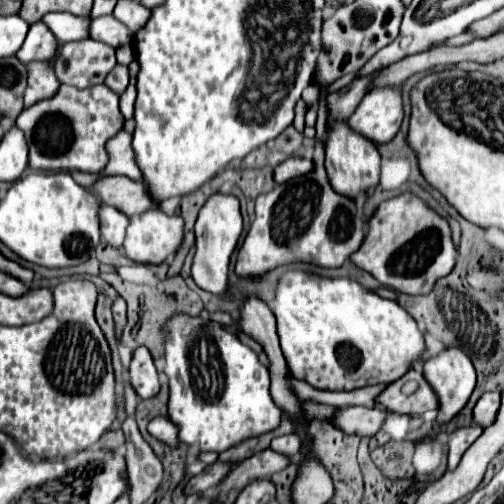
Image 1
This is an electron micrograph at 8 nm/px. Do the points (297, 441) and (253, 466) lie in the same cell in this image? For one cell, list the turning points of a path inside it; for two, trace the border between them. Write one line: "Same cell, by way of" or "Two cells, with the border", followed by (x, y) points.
Two cells, with the border (270, 447), (273, 447), (276, 451), (286, 454), (288, 457), (291, 457), (294, 461)

